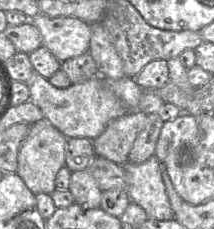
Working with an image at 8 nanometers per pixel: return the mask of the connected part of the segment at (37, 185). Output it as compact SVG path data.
M46 119L30 125L19 148L16 174L34 195L50 195L56 189L56 174L65 165L66 144L67 138Z

